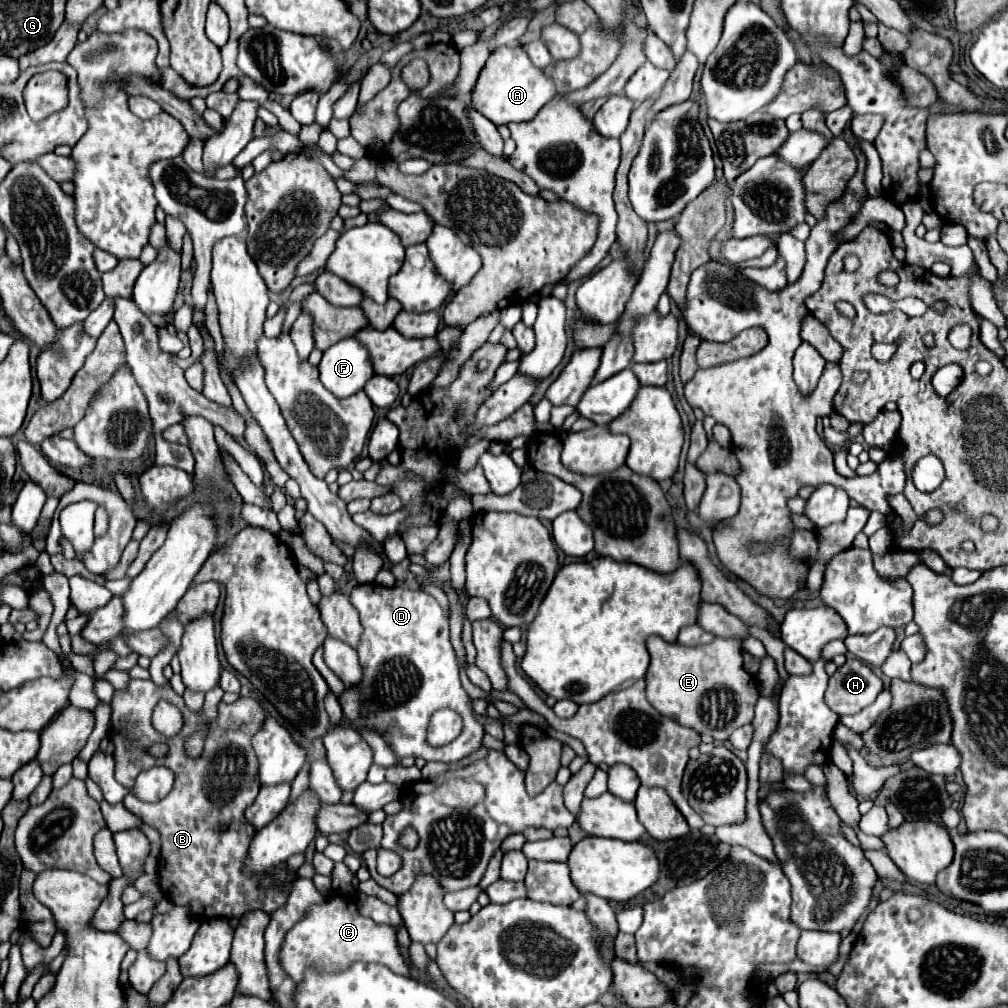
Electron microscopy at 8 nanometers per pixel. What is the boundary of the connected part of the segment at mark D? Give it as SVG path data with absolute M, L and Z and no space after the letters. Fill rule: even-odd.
M360 584L350 594L352 604L360 612L360 622L364 626L360 644L358 644L358 656L362 666L362 680L356 686L344 688L344 692L338 696L338 702L342 706L346 722L352 724L354 730L372 730L380 734L386 744L390 744L392 752L398 758L424 758L426 762L456 762L464 756L476 752L482 744L484 728L476 718L476 712L472 708L472 698L460 684L458 674L458 662L454 648L450 644L450 624L444 608L428 594L420 590L406 590L400 586L386 588L380 584ZM438 708L452 708L456 710L462 720L464 728L460 734L460 740L452 740L450 744L442 748L432 748L424 740L424 728L428 724L428 718Z

